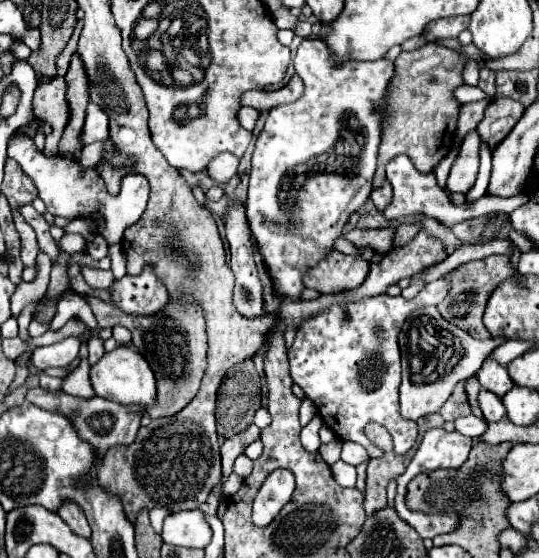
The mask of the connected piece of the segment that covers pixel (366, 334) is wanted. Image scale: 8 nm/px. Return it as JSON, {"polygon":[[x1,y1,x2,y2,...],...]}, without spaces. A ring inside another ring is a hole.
{"polygon":[[453,271,431,281,415,299,389,295,369,297,347,305,347,313,341,313,341,307,333,305,297,329,295,343,289,351,293,381,315,401,325,425,331,427,339,439,363,445,369,457,383,455,363,431,371,421,383,425,391,433,397,455,405,455,415,445,417,425,407,423,399,415,401,353,397,335,411,311,439,305,447,297,451,273],[375,323,381,325,381,333,375,333]]}

